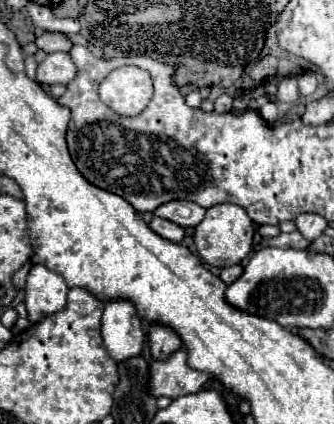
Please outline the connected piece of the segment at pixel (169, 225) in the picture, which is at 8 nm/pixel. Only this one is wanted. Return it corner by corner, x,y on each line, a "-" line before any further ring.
154,217
154,219
150,221
150,227
152,227
160,237
164,237
164,239
168,239
168,241
174,241
174,243
180,243
182,237
184,237
184,229
182,229
180,225
176,225
176,223
168,221
168,219
162,219
162,217

